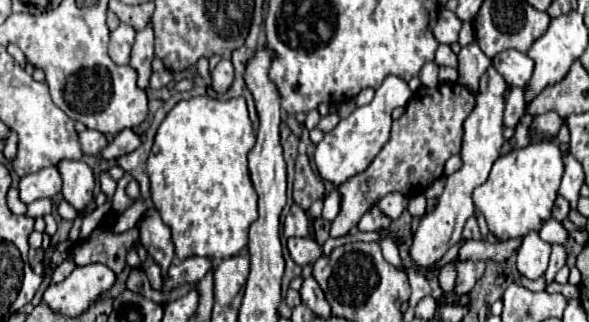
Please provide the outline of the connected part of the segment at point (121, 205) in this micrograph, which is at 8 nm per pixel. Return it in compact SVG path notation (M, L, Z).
M120 184L120 186L116 188L114 198L112 198L112 210L114 210L114 212L124 212L130 204L132 204L132 200L126 196L126 184Z

